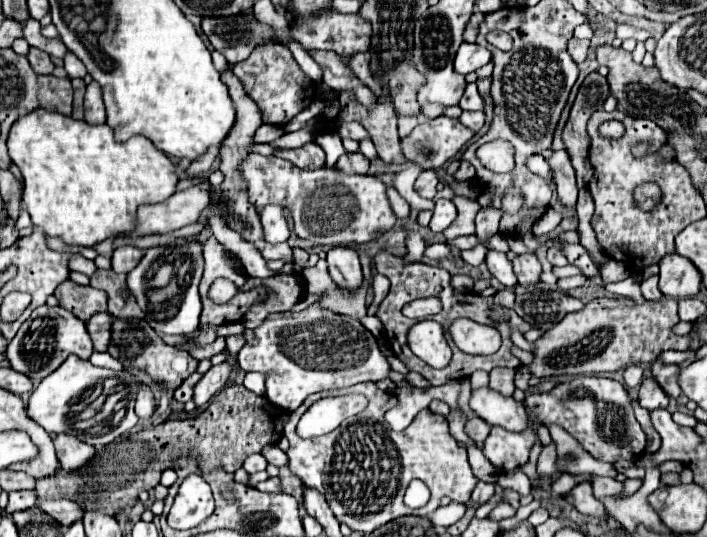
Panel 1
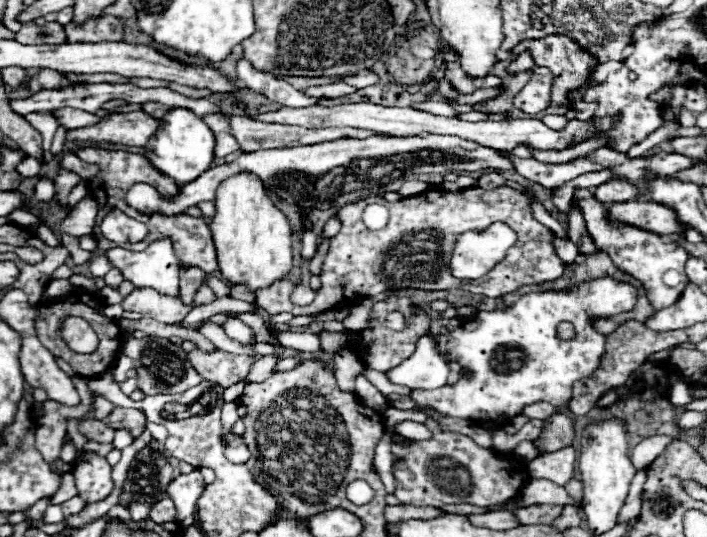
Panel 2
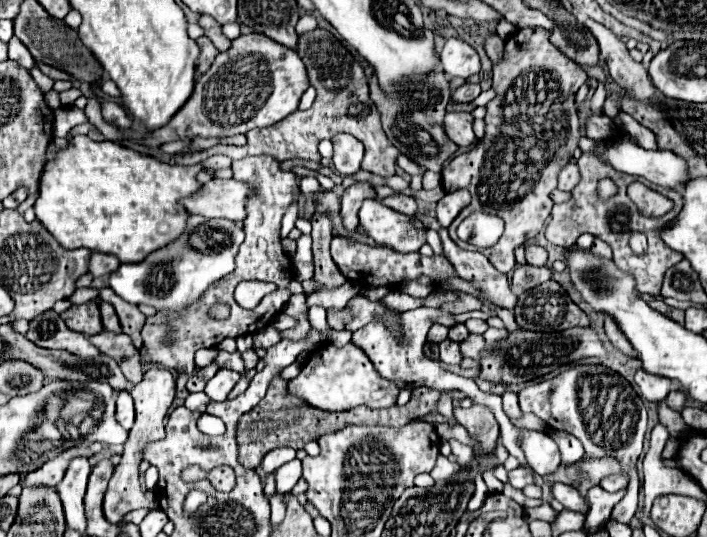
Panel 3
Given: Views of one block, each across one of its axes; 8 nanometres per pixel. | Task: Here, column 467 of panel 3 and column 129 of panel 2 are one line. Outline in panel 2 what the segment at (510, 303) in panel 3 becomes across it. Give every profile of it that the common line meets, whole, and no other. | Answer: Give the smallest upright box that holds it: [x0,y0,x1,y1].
[106,238,178,296]

